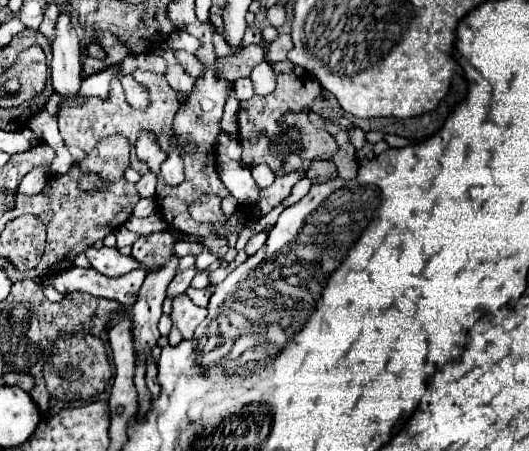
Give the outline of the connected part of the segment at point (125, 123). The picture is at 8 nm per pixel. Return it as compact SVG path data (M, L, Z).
M135 70L133 72L135 80L139 84L145 84L151 92L151 104L149 104L149 110L135 110L133 106L129 106L129 102L125 100L125 94L123 94L123 88L121 88L121 78L123 74L117 74L111 82L111 90L109 90L109 96L103 100L103 98L89 98L83 106L75 104L75 106L65 106L59 110L57 118L59 118L59 132L65 140L67 146L79 146L81 150L85 152L91 152L99 140L103 138L109 138L109 136L125 136L131 144L131 168L135 168L139 174L145 174L147 172L147 164L139 162L137 156L135 156L135 142L141 134L141 130L147 130L156 137L159 142L159 148L163 152L167 152L167 160L161 164L161 176L165 178L165 182L169 186L179 186L183 182L183 160L181 160L181 154L173 148L173 142L171 142L171 126L173 126L173 118L179 110L179 100L177 100L177 92L167 84L165 76L159 76L159 74L151 74L151 72L141 72L141 70Z

